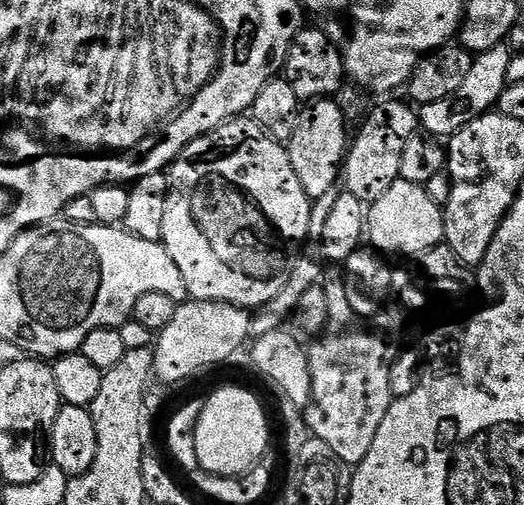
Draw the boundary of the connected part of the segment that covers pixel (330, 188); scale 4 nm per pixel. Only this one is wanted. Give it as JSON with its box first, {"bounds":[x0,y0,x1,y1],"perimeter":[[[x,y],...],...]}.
{"bounds":[289,98,349,201],"perimeter":[[[334,98],[317,99],[310,104],[311,107],[302,112],[297,121],[297,129],[293,137],[289,140],[289,150],[293,169],[297,169],[297,177],[301,177],[301,185],[305,185],[305,193],[314,201],[332,194],[336,190],[336,185],[340,182],[343,170],[343,160],[347,158],[347,148],[349,146],[349,131],[347,135],[347,119],[343,116],[341,108],[335,104]]]}

